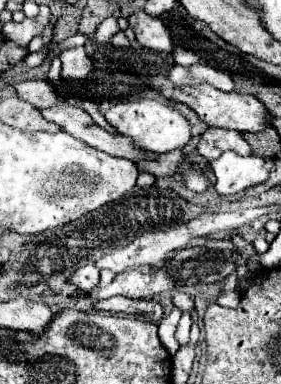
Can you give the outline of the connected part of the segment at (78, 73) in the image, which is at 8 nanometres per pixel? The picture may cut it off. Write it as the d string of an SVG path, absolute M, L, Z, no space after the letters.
M68 48L60 54L60 60L62 60L62 78L64 80L82 80L92 70L92 62L86 56L84 48Z

